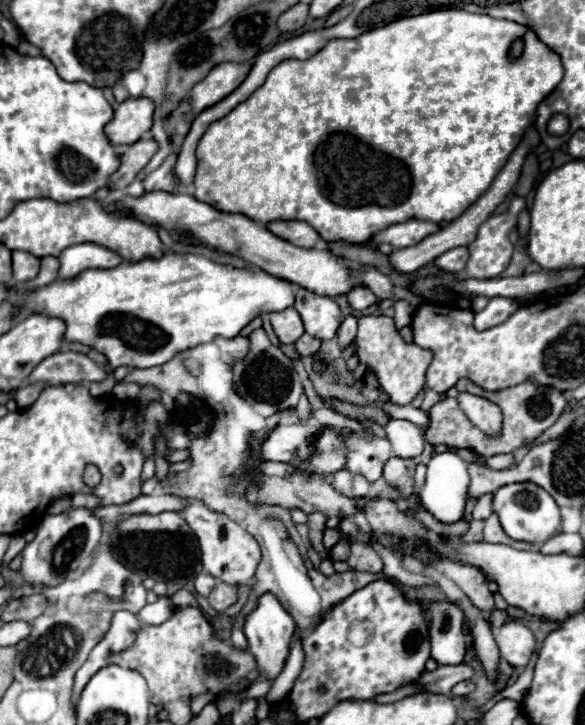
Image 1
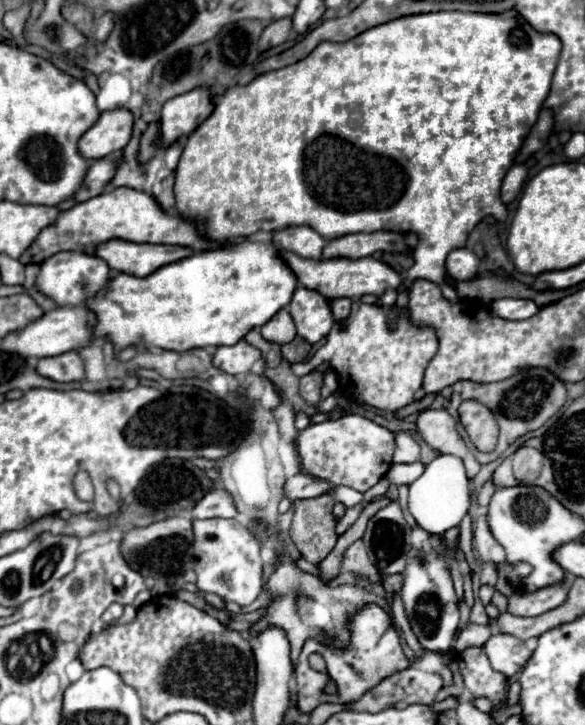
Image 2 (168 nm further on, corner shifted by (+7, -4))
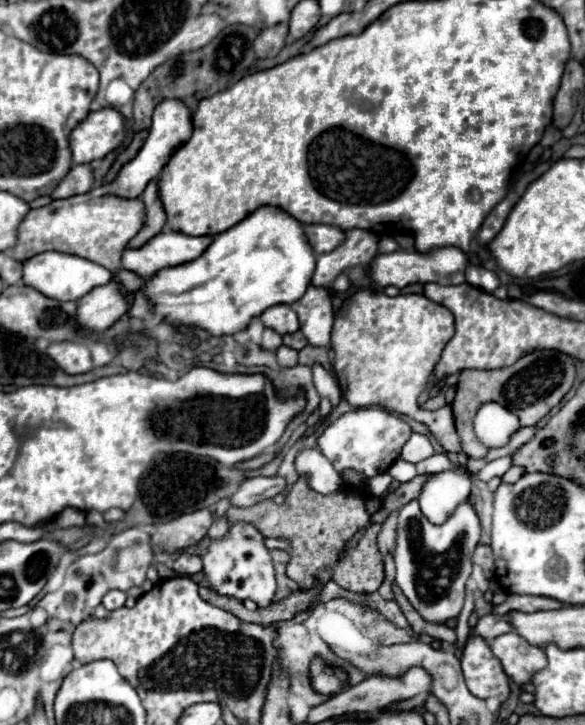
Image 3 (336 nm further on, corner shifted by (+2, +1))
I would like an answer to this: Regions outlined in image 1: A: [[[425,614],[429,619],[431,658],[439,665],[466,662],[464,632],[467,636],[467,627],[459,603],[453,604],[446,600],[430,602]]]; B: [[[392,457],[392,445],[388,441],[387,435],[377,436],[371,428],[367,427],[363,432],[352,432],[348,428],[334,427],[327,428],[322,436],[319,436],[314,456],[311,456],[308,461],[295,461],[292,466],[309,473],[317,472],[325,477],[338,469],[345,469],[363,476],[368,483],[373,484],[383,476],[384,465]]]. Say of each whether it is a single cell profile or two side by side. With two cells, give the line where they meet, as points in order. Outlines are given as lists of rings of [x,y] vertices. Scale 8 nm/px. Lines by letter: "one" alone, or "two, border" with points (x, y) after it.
A: one
B: two, border (332, 428), (343, 444), (345, 468)

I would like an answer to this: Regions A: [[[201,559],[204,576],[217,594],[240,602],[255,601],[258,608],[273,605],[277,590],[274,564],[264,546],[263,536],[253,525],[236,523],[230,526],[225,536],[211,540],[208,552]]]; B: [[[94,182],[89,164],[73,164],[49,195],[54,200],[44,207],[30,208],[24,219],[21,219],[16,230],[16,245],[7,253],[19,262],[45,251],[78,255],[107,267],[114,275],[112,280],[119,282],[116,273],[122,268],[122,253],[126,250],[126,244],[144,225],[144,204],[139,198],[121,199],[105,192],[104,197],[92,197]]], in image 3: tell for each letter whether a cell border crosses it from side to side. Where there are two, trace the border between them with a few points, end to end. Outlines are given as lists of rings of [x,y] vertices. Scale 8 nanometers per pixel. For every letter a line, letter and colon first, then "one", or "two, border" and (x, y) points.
A: one
B: two, border (91, 193), (87, 191), (54, 200)

